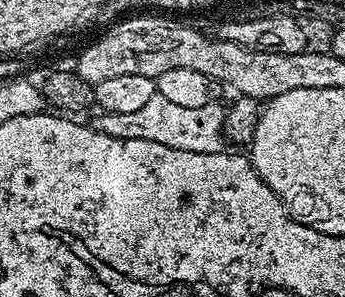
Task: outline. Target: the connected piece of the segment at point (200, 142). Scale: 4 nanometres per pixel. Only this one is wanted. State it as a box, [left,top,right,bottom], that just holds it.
[95,94,225,154]

